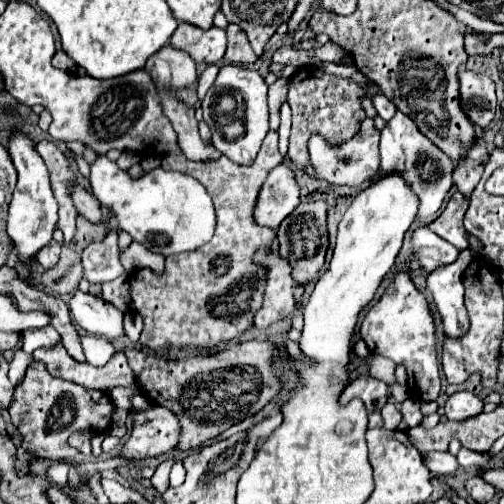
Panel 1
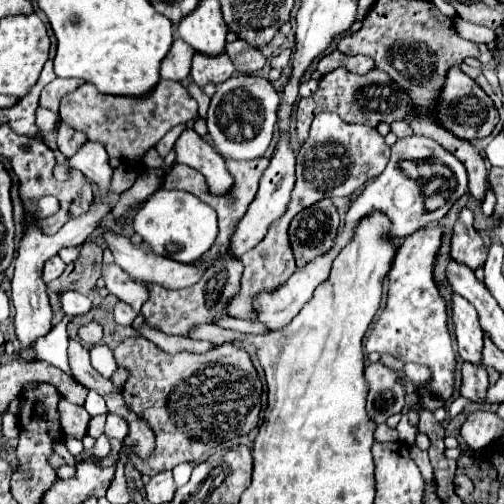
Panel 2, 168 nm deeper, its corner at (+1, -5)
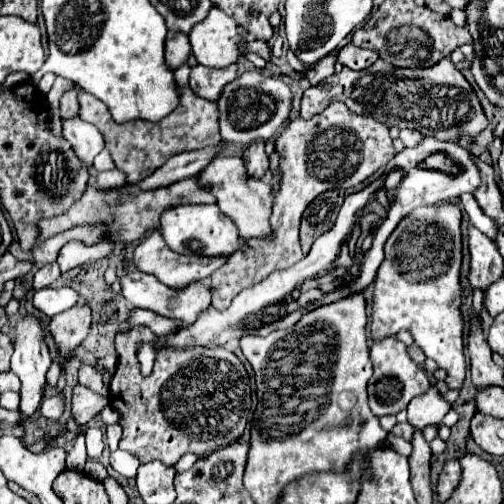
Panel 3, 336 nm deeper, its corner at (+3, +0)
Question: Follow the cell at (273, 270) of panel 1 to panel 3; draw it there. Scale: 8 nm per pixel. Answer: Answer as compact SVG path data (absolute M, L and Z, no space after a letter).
M333 101L325 111L311 119L291 119L275 139L275 151L281 167L279 193L275 193L271 215L275 237L271 237L271 241L245 241L243 253L229 257L229 261L211 275L209 285L215 309L225 309L245 287L263 281L269 273L289 267L303 257L299 245L301 215L317 195L329 189L355 187L397 155L387 125L379 123L371 115L351 113L341 101Z

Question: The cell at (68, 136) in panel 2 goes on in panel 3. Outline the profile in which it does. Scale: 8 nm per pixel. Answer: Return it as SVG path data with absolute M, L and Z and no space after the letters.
M77 89L63 93L61 97L61 117L77 117L79 115L79 103L77 103Z

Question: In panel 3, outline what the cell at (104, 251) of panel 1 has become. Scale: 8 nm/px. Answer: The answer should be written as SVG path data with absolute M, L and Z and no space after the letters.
M129 271L121 277L121 293L123 297L127 299L127 303L135 309L147 309L147 311L153 311L161 317L167 317L167 319L175 319L179 323L191 323L195 321L195 317L207 309L207 305L211 305L211 293L207 289L205 283L197 281L197 283L191 283L187 285L185 289L171 289L167 285L163 285L161 281L157 281L157 277L149 275L149 273L143 273L143 271Z

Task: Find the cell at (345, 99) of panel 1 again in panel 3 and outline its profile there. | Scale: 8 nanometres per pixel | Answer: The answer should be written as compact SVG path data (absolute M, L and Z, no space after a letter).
M379 59L363 71L343 67L343 77L345 87L341 87L341 77L331 77L329 83L307 89L301 99L301 117L309 119L311 115L321 113L337 99L353 113L375 115L377 121L383 121L389 127L417 129L421 135L435 137L439 141L457 141L463 135L477 135L489 125L471 85L461 71L457 71L451 59L441 59L437 65L423 69L399 69Z

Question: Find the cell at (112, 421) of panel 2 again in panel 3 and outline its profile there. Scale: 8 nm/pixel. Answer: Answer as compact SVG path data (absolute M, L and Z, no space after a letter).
M119 423L107 425L107 433L105 433L105 437L107 437L107 445L109 445L109 449L111 449L111 451L115 451L115 449L117 449L117 445L119 445L119 439L121 439Z

